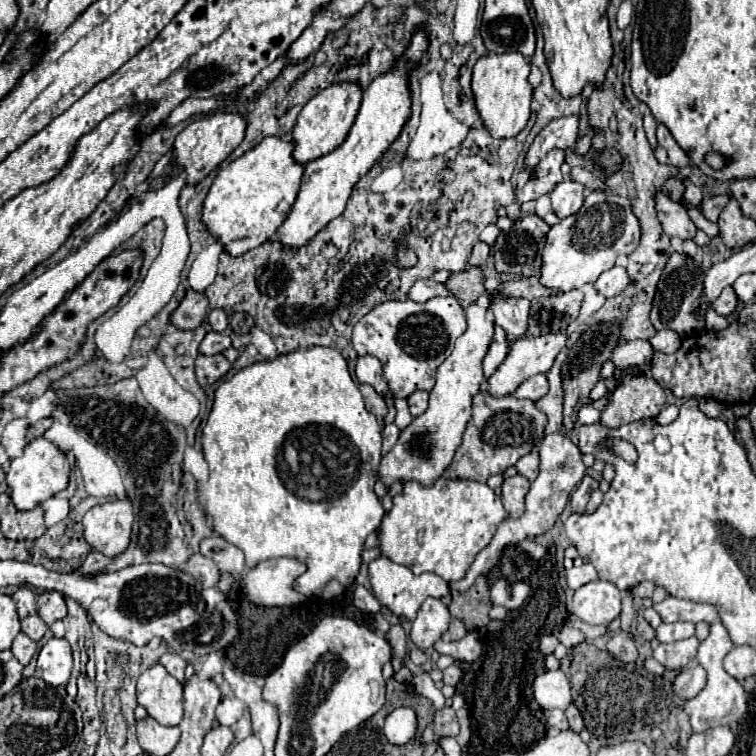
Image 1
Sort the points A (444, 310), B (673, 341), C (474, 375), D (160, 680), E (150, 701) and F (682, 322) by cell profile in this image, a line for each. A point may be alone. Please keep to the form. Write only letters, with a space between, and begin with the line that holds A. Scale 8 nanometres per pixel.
A
B
C
D E
F

